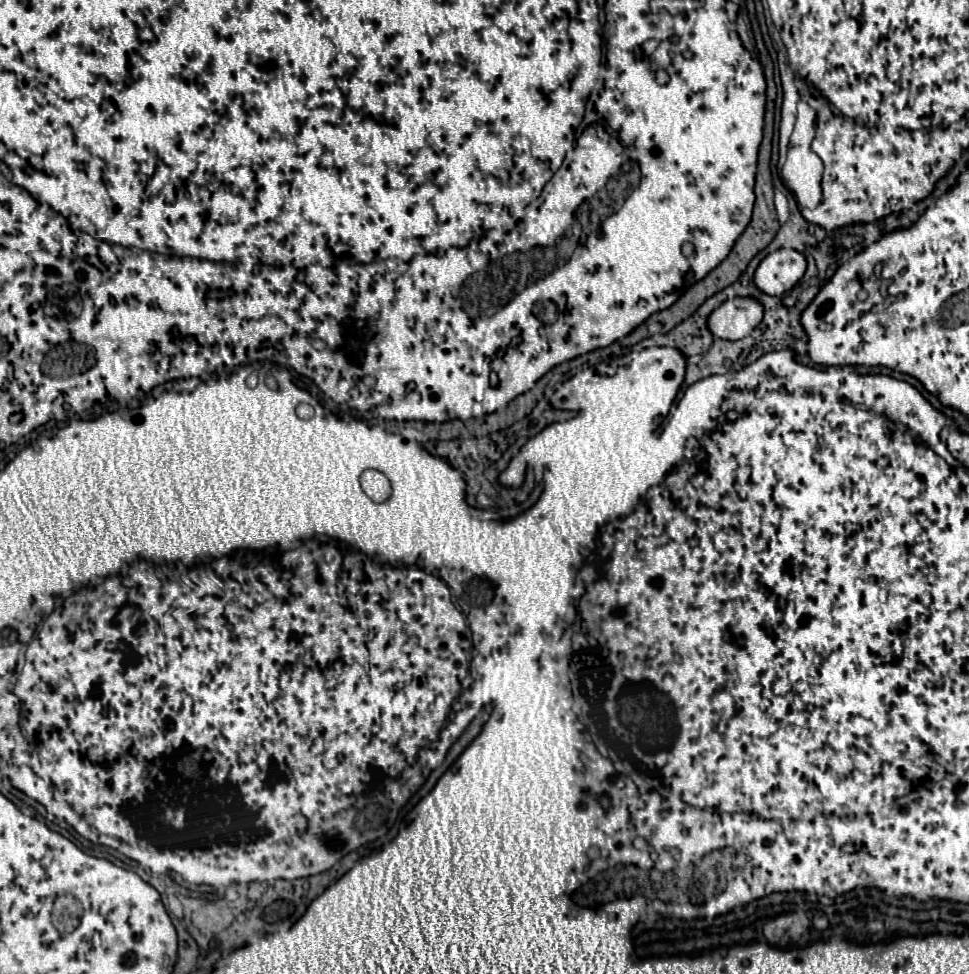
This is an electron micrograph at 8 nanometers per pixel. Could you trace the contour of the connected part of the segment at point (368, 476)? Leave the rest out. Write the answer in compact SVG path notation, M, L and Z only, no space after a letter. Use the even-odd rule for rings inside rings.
M373 468L365 470L363 474L359 474L359 486L363 488L363 492L373 500L373 502L385 502L391 496L391 484L389 478L383 472L377 472Z

